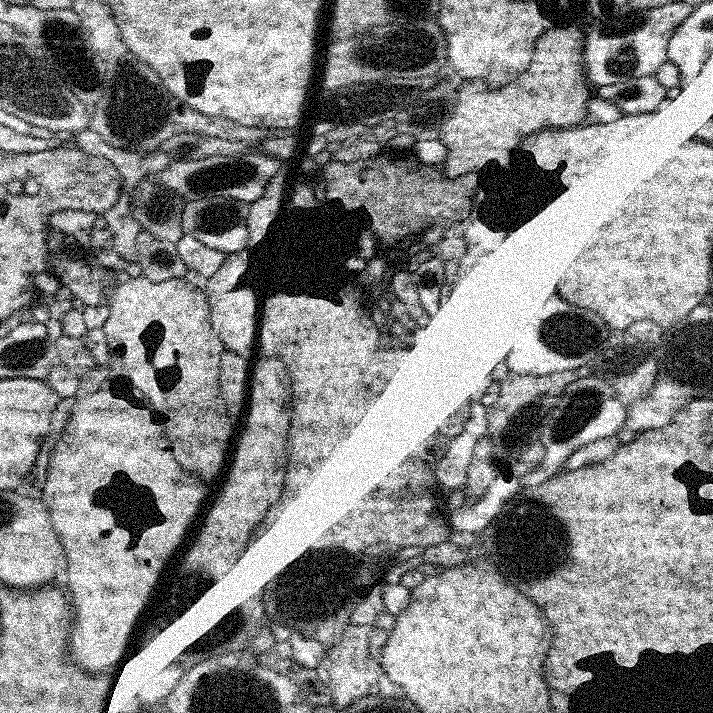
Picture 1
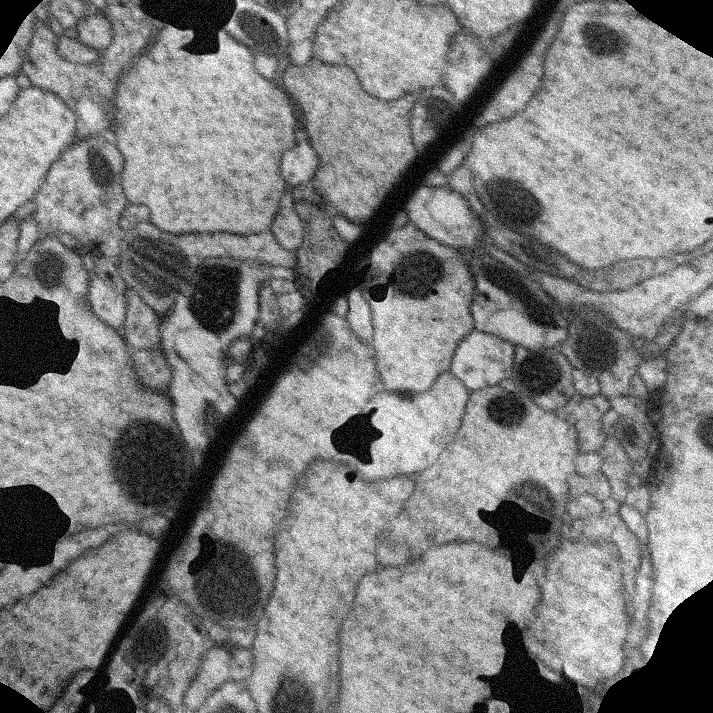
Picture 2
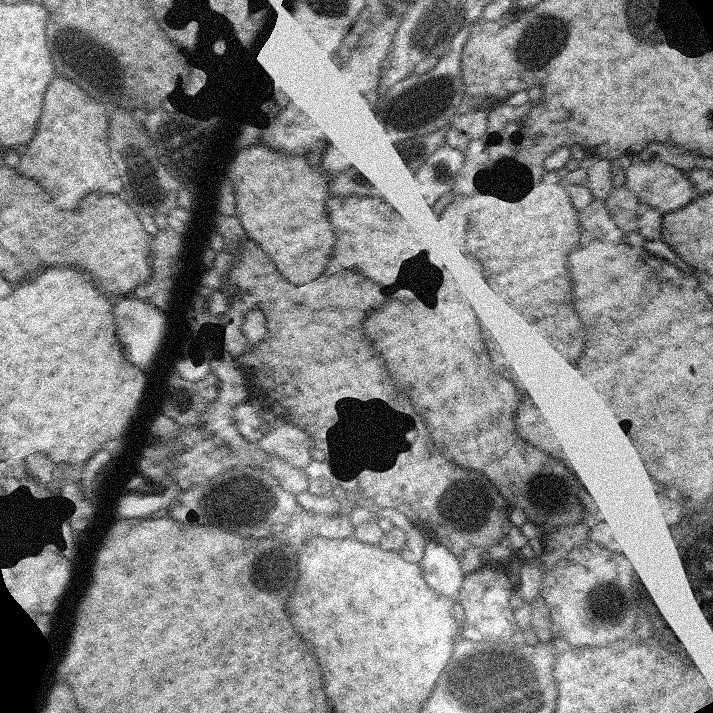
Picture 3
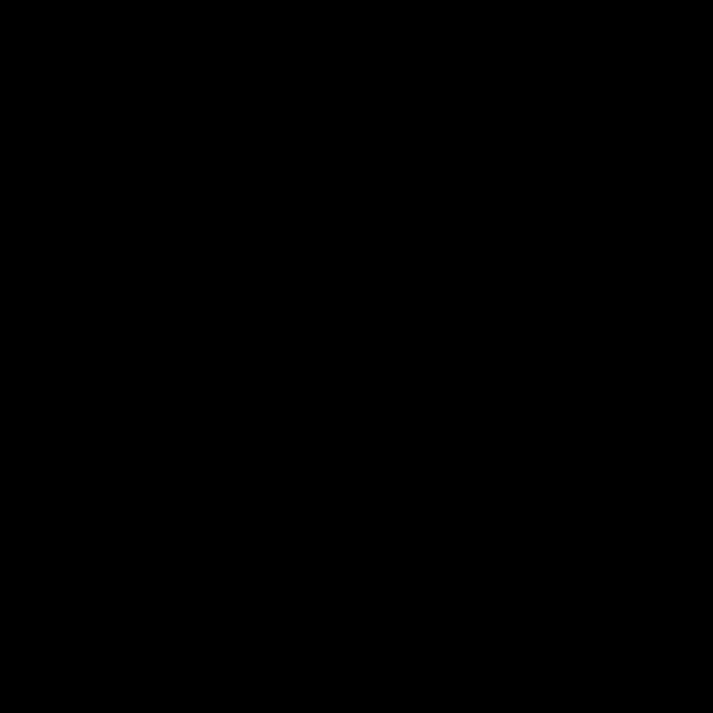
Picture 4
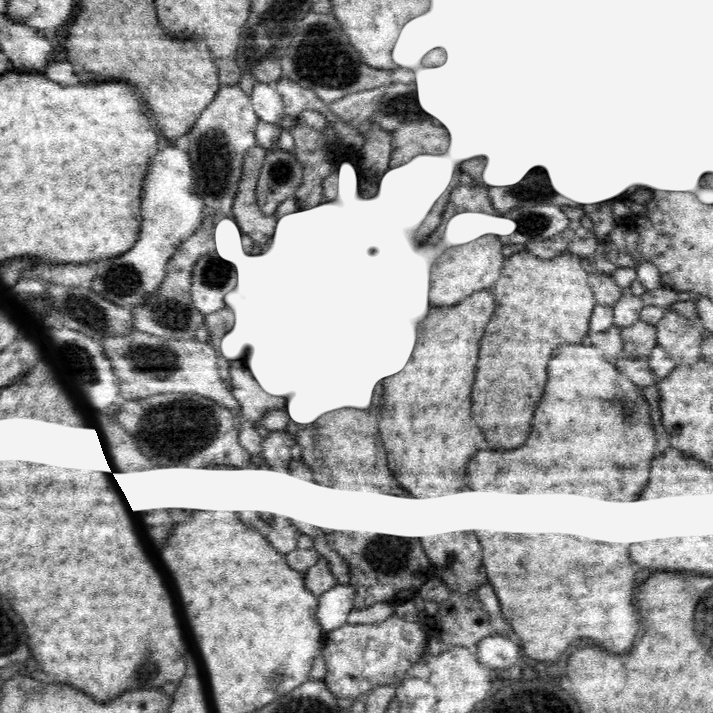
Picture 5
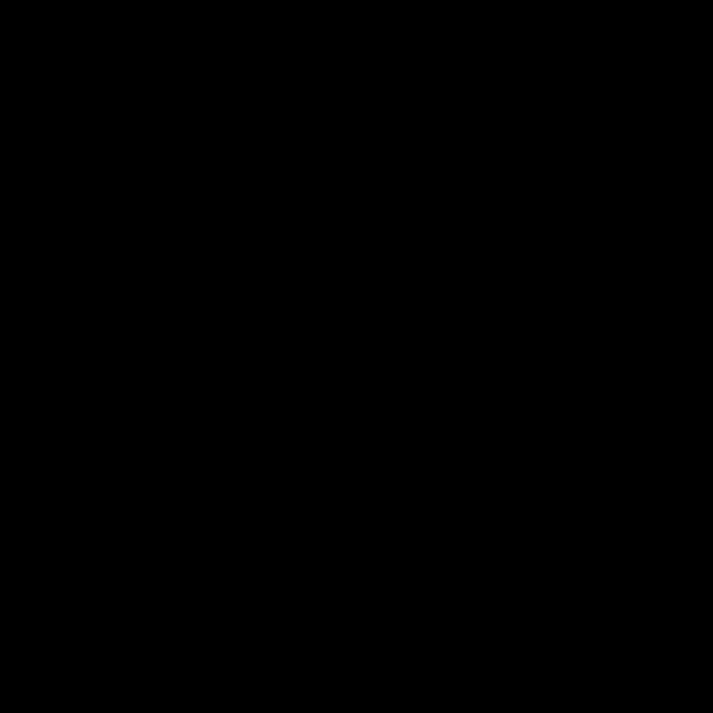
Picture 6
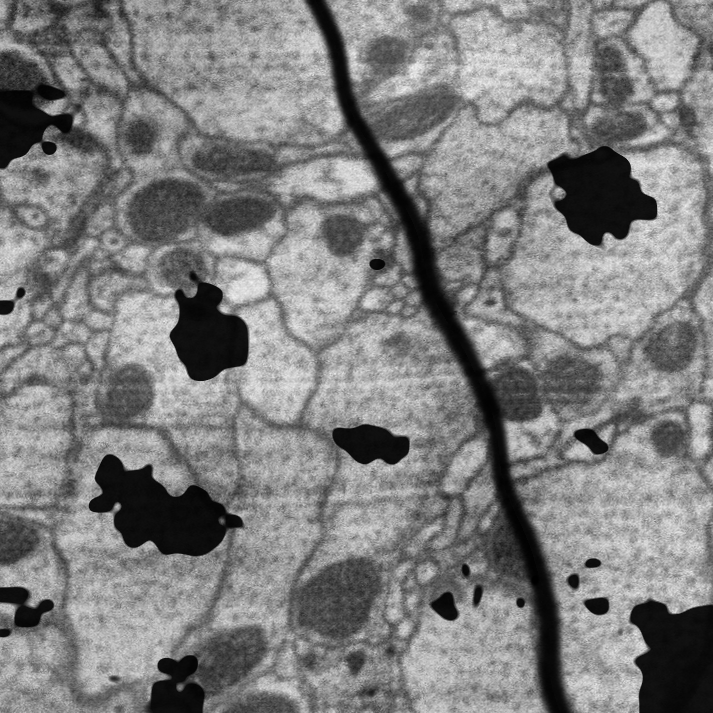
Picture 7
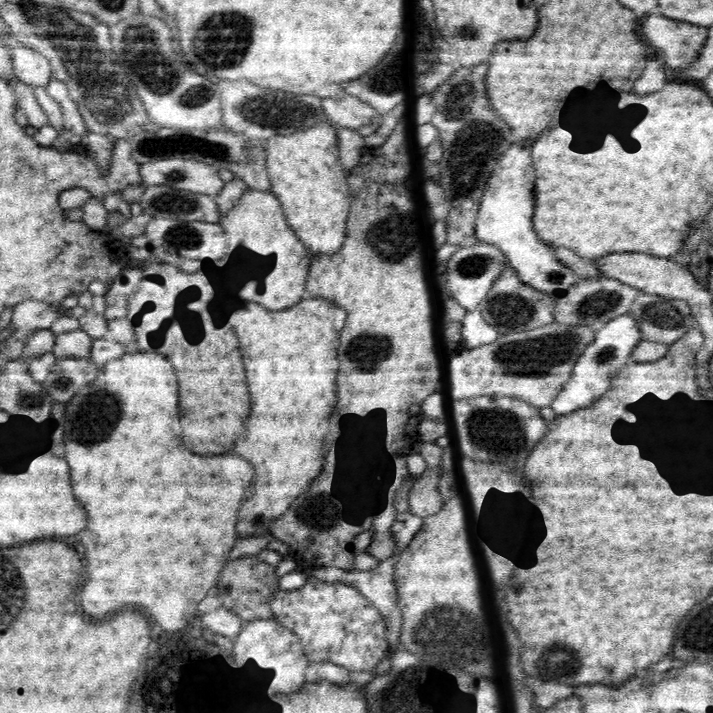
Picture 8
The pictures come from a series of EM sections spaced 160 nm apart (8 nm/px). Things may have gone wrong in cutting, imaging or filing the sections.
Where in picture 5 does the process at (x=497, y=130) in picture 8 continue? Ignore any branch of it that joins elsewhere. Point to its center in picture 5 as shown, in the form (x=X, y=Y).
(x=218, y=143)

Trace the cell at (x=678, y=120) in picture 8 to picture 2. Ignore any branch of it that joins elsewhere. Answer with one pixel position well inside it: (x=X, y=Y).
(x=202, y=129)

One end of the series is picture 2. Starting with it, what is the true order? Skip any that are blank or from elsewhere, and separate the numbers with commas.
2, 7, 1, 3, 5, 8

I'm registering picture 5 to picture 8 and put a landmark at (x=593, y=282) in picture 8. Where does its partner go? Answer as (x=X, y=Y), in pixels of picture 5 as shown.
(x=81, y=273)

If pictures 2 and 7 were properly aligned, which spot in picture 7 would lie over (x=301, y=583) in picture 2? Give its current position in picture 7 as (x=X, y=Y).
(x=275, y=573)

